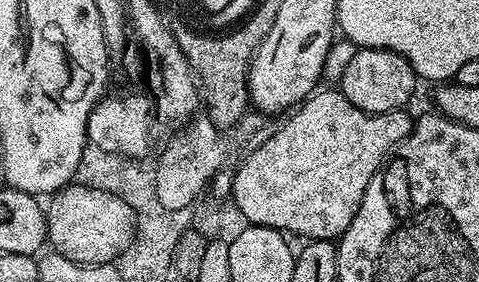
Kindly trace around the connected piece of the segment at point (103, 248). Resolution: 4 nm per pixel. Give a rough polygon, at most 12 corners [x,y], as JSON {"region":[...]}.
{"region":[[83,188],[46,206],[50,247],[107,264],[131,236],[123,204]]}

